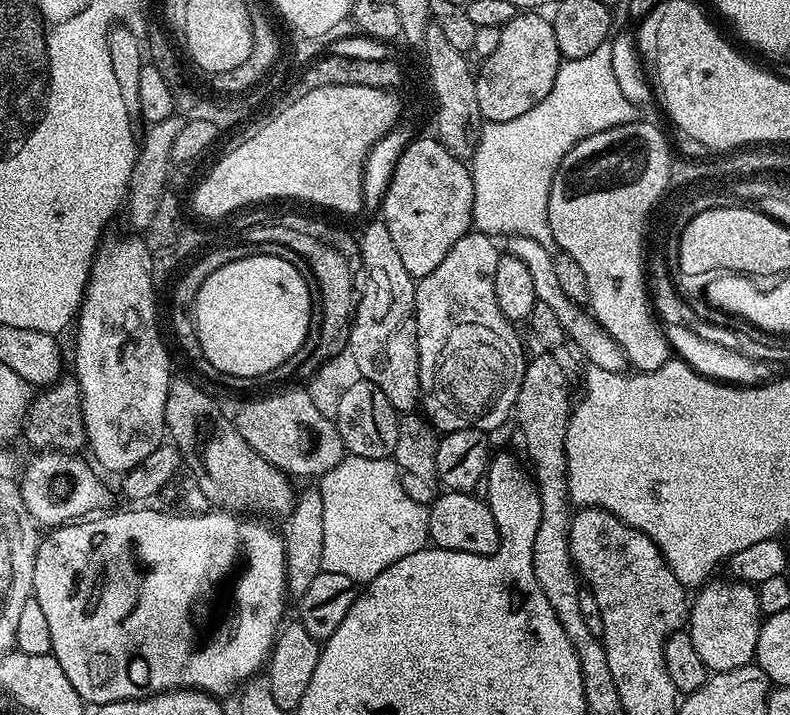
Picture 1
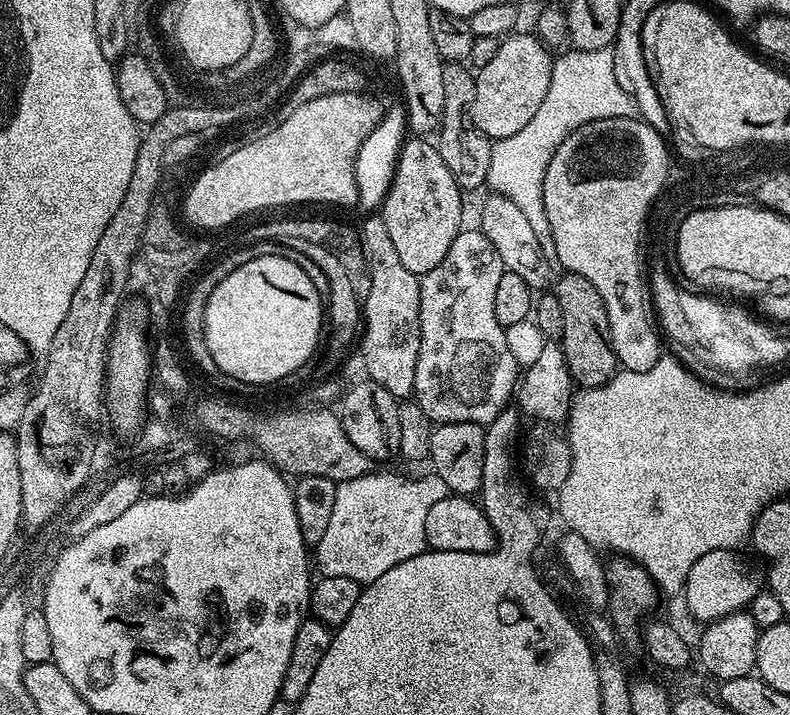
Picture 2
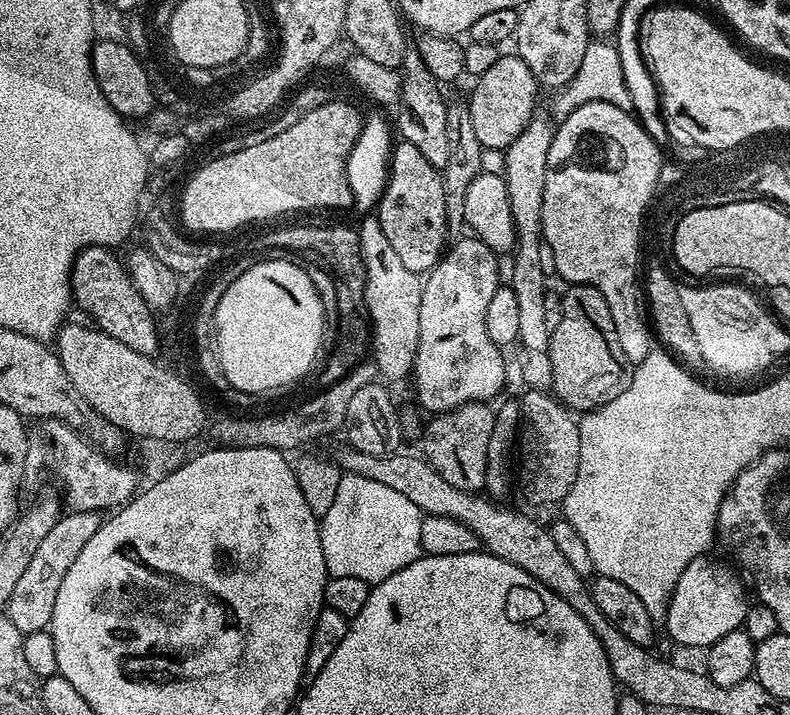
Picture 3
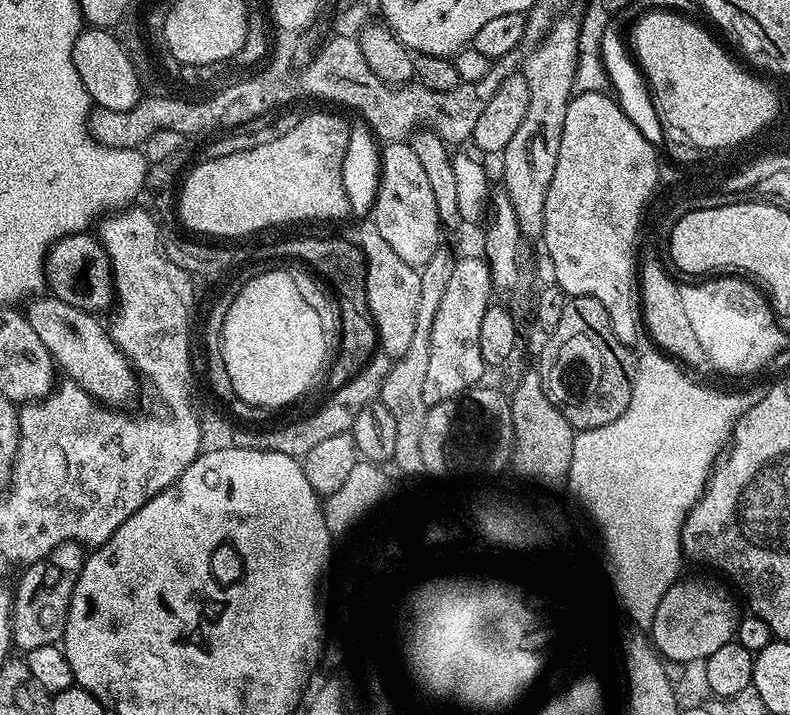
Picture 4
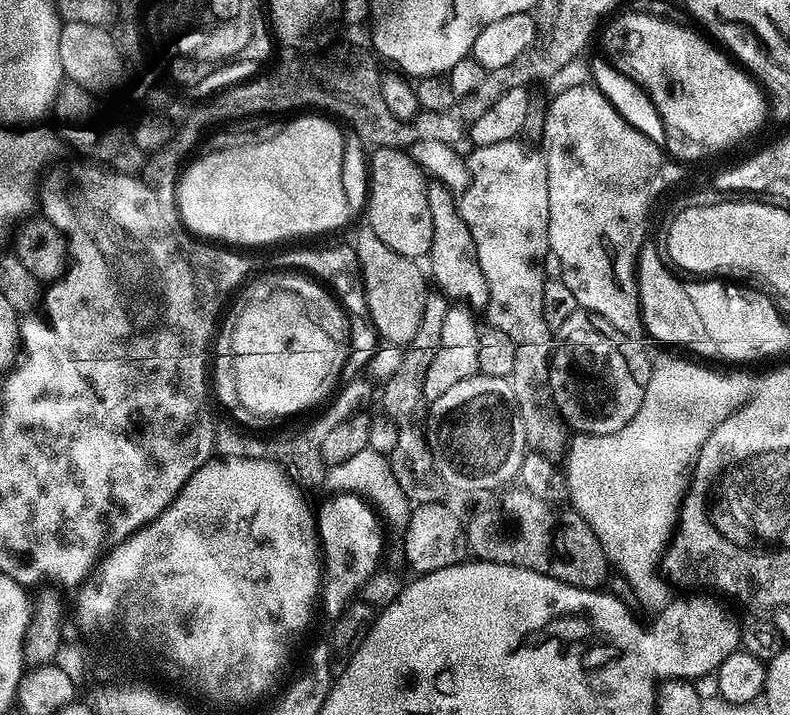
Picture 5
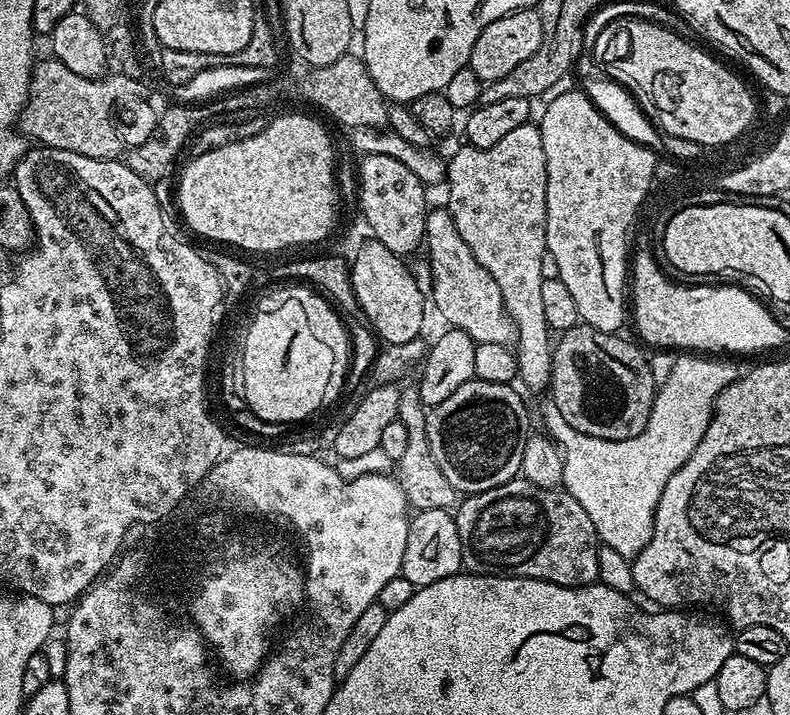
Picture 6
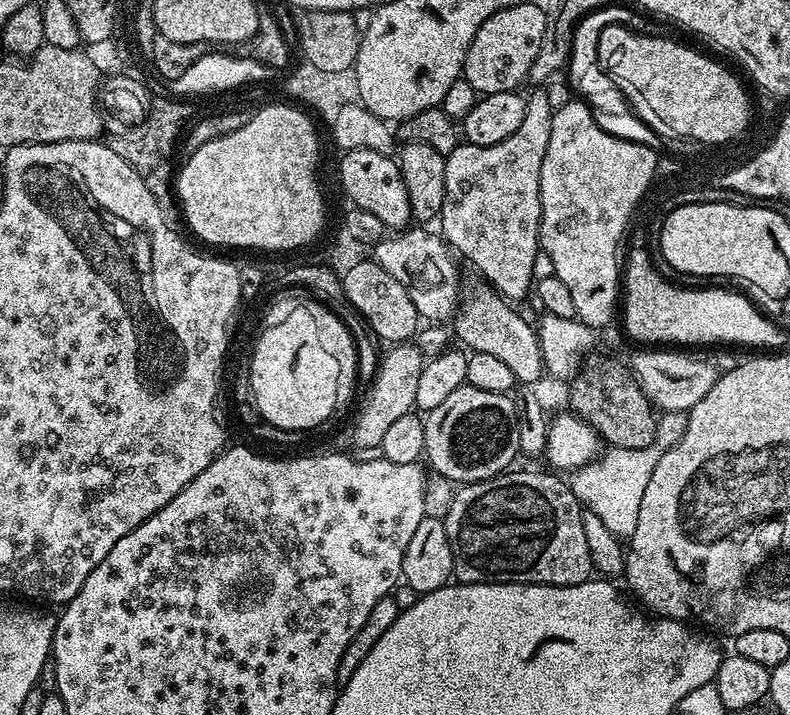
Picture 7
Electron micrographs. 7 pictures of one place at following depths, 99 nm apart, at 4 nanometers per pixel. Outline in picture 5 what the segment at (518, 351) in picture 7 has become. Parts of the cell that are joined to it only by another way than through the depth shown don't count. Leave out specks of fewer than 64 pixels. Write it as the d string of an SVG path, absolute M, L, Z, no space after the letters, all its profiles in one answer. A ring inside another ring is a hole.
M429 179L428 189L426 190L426 199L430 205L430 223L434 226L434 238L430 242L430 250L426 257L427 263L432 263L432 266L428 268L431 279L443 293L445 293L449 299L455 300L466 296L466 301L473 309L483 309L489 298L487 292L487 282L484 278L484 274L479 266L478 254L475 253L474 240L471 237L470 229L466 226L466 222L463 221L462 214L460 213L460 205L458 203L458 196L451 192L441 180Z

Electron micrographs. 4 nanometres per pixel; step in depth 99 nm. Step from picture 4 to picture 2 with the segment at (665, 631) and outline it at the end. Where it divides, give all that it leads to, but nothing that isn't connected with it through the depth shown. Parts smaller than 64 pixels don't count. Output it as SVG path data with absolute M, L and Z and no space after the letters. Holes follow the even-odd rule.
M735 548L710 550L710 554L702 554L694 566L690 566L690 574L684 583L682 601L688 612L696 620L711 622L742 612L760 591L765 587L766 580L760 572L743 556L743 551Z

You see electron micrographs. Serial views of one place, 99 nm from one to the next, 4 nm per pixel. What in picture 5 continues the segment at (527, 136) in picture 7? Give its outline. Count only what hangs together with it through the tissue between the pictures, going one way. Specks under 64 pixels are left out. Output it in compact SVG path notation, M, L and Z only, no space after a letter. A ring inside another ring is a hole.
M507 140L506 142L498 142L491 146L484 146L472 150L472 154L467 155L468 170L470 176L470 184L465 189L464 193L459 197L458 203L460 205L460 213L463 221L470 229L470 234L475 244L475 253L478 254L479 266L484 274L487 282L487 292L489 298L484 307L484 314L488 321L487 325L491 328L502 330L503 333L510 335L511 342L514 343L514 370L511 372L509 381L514 390L515 402L518 403L519 413L522 414L523 429L526 433L526 442L529 451L544 456L547 459L556 460L567 451L567 446L570 442L570 432L564 423L564 419L560 416L556 406L552 400L552 387L549 384L549 366L551 364L551 353L554 347L554 334L552 329L546 324L546 320L542 315L542 286L545 282L544 275L544 259L549 255L550 249L548 247L548 227L549 227L549 184L548 184L548 170L547 165L537 160L536 157L528 154L520 145L519 141Z

